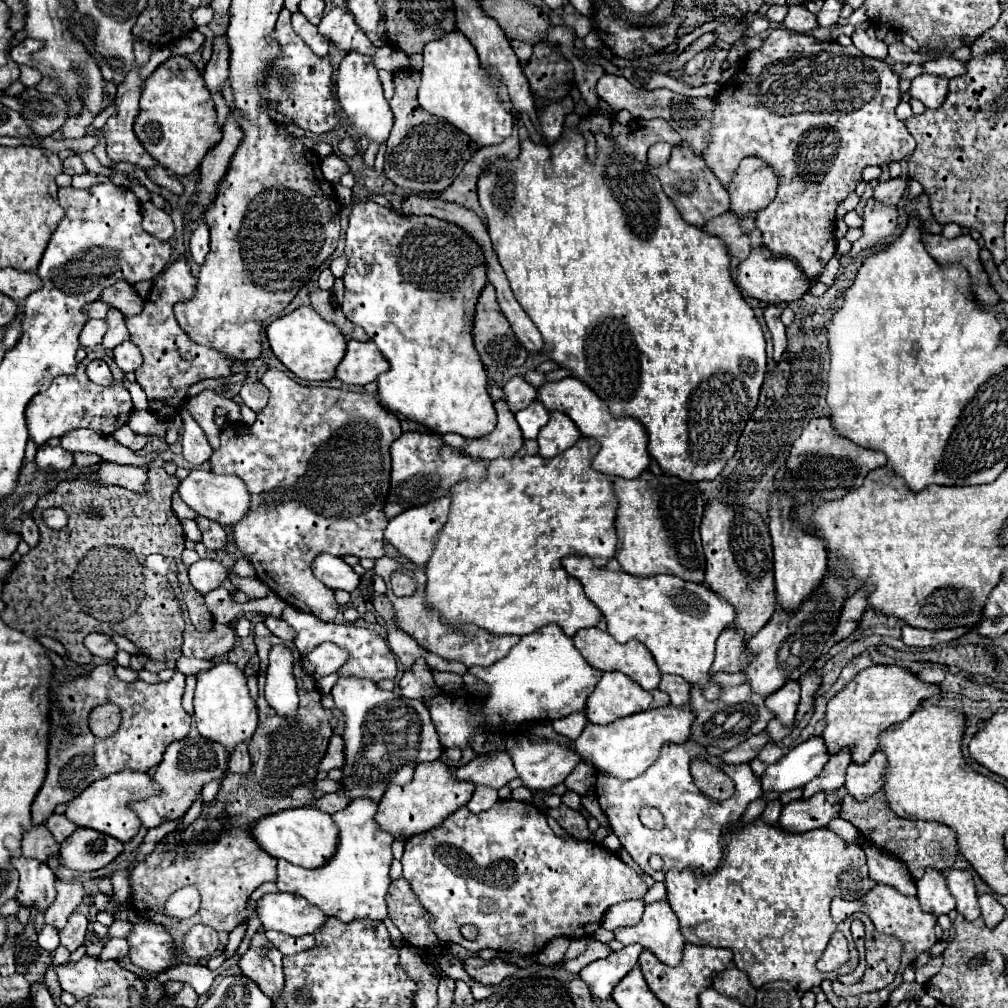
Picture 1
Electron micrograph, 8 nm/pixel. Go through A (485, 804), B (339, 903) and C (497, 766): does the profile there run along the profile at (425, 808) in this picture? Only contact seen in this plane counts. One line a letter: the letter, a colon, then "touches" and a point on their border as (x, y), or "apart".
A: touches (471, 795)
B: touches (379, 826)
C: touches (460, 779)

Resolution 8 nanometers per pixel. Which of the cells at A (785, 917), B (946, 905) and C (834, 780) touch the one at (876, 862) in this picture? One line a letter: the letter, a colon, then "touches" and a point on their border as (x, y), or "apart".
A: touches (867, 866)
B: touches (915, 887)
C: apart

